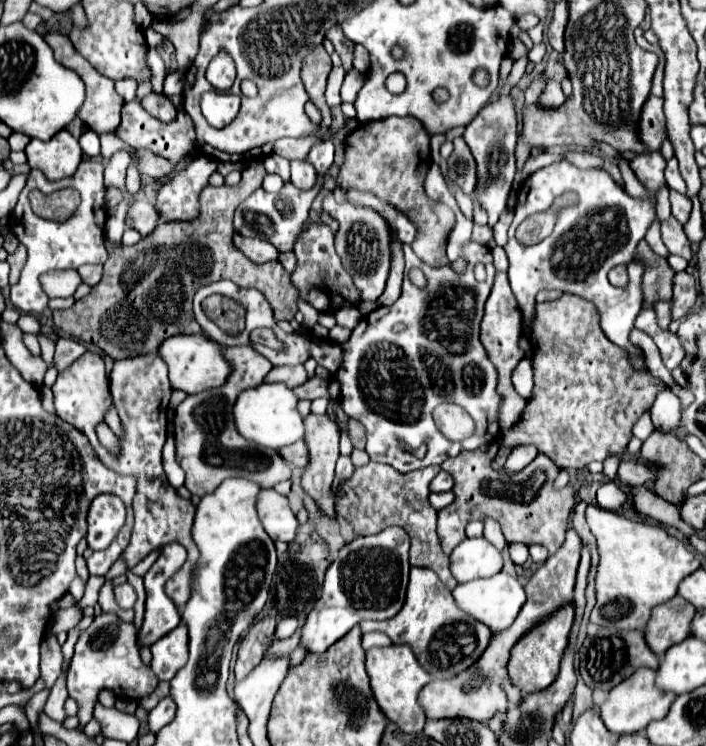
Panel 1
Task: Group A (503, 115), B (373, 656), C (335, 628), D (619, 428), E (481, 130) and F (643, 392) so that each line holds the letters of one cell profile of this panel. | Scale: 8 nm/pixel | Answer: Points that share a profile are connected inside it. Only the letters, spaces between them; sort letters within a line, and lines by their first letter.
A E
B
C
D F

